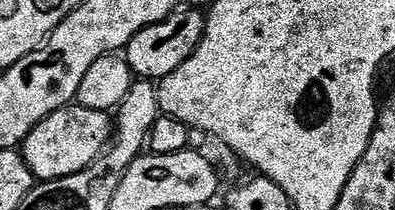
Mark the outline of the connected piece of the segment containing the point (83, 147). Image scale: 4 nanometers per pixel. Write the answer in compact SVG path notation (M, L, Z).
M80 105L64 107L48 115L35 125L35 129L31 129L23 144L25 164L37 181L71 177L87 169L96 159L102 158L103 152L110 146L114 131L115 123L110 112L87 109Z

